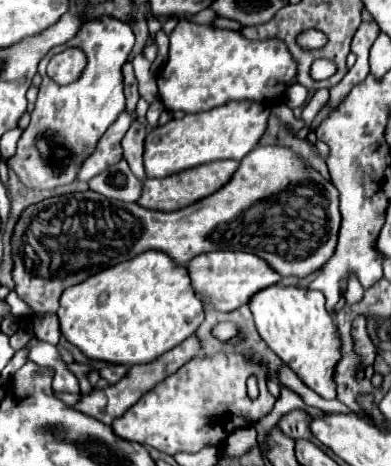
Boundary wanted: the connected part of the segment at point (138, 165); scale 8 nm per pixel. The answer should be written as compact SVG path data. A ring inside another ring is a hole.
M137 120L131 124L129 132L123 136L123 158L129 162L133 174L143 182L145 180L145 168L143 168L143 144L145 144L147 130Z

